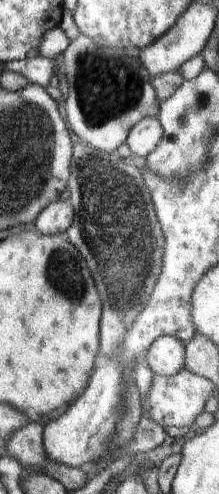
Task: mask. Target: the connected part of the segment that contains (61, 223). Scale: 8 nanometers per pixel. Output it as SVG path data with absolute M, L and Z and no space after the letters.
M60 198L50 202L38 216L35 226L41 234L65 236L65 232L72 225L74 212L66 198Z

